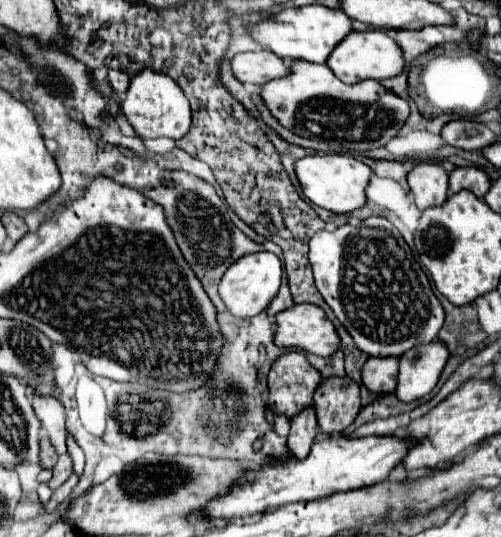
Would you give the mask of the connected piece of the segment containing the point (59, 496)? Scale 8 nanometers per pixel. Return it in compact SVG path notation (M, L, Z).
M72 474L54 494L52 494L52 498L48 500L48 504L46 504L46 512L54 512L56 510L56 506L58 504L62 504L68 496L70 496L70 492L74 490L74 486L78 484L78 476L76 474Z

